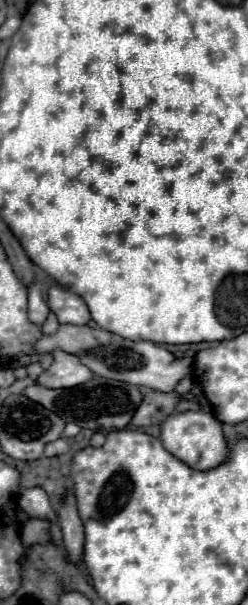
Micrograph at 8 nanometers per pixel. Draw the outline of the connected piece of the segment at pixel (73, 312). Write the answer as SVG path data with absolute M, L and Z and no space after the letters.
M59 285L49 287L47 305L57 315L59 323L63 323L63 325L65 323L69 323L69 325L87 325L87 321L91 319L89 309L85 307L85 301L79 295L71 293L71 291L67 291Z

